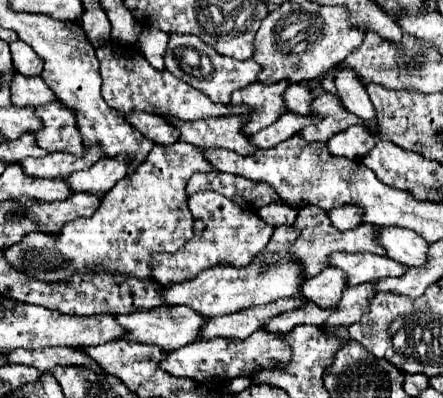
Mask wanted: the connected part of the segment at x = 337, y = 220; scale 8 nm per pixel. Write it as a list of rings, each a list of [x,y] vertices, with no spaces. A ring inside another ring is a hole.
[[[349,204],[345,208],[333,208],[329,212],[331,224],[340,231],[346,231],[355,228],[361,224],[361,208]]]

